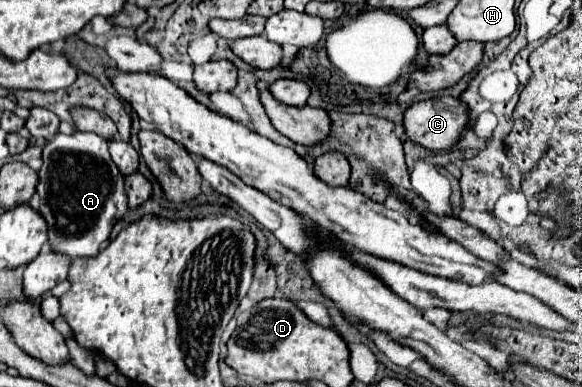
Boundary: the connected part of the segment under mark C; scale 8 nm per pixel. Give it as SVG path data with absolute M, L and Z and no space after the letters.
M443 96L443 98L429 98L429 100L419 100L419 102L411 104L405 110L403 126L405 126L405 134L411 142L415 142L427 150L439 152L439 150L449 150L455 146L461 130L467 124L467 118L469 118L469 114L467 114L467 108L463 102L459 102L453 96Z

